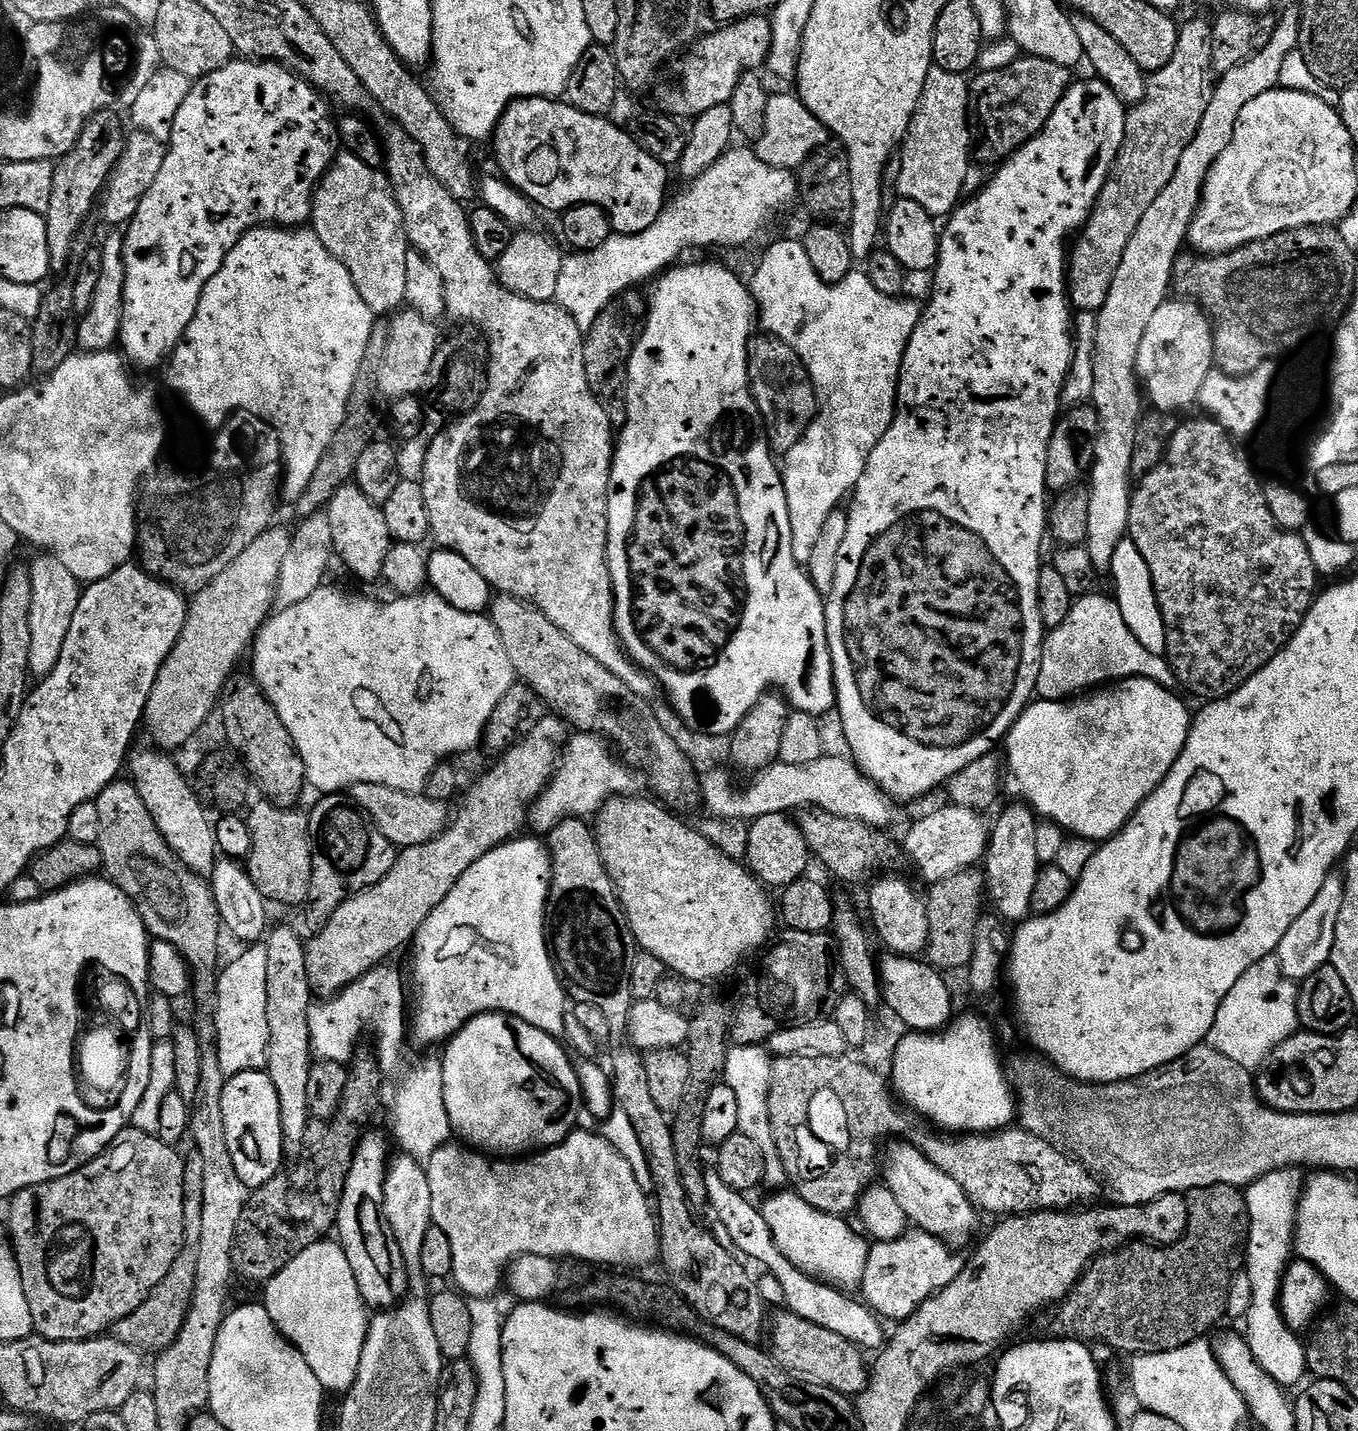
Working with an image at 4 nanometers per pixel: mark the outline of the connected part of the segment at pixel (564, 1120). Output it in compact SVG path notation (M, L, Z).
M483 1012L470 1022L462 1026L462 1030L456 1033L451 1040L447 1041L442 1052L444 1065L444 1097L446 1098L446 1114L452 1123L453 1133L467 1147L475 1148L493 1158L524 1158L529 1154L535 1154L545 1148L558 1146L577 1127L580 1120L580 1108L582 1112L582 1097L580 1094L580 1073L568 1061L564 1053L565 1045L557 1037L538 1030L538 1026L530 1026L530 1022L522 1022L522 1018L510 1016L503 1012Z

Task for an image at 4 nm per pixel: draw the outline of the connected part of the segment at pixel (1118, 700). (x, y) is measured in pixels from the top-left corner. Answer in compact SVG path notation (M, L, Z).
M1133 676L1130 680L1118 680L1111 686L1089 691L1079 698L1069 698L1067 700L1037 699L1035 702L1029 703L1022 715L1016 719L1014 726L1006 737L1008 760L1006 756L1006 771L1002 776L1002 784L1007 795L1009 792L1013 801L1027 804L1036 813L1037 817L1053 820L1059 828L1064 829L1065 833L1097 842L1103 842L1112 836L1117 836L1126 826L1128 819L1136 813L1138 806L1142 806L1142 802L1146 798L1150 798L1150 794L1154 794L1157 786L1164 781L1166 774L1170 774L1174 762L1178 762L1178 754L1182 754L1182 750L1186 746L1186 738L1192 728L1194 716L1191 711L1188 713L1187 706L1172 691L1171 687L1153 680Z

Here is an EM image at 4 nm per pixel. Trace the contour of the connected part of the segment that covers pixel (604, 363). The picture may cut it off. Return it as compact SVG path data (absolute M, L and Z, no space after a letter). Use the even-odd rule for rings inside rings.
M629 290L613 300L606 310L586 330L584 338L584 361L586 362L586 382L598 398L602 410L614 426L623 426L628 420L628 401L626 385L628 382L628 359L632 357L632 347L636 345L638 325L645 315L646 308L636 297L635 291Z

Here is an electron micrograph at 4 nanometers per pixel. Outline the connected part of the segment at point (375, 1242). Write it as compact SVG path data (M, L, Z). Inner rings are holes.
M376 1131L364 1133L354 1154L340 1203L338 1242L343 1246L346 1258L350 1258L365 1304L372 1310L387 1310L396 1307L409 1295L410 1285L402 1250L384 1220L384 1183L388 1177L390 1155L387 1138Z

